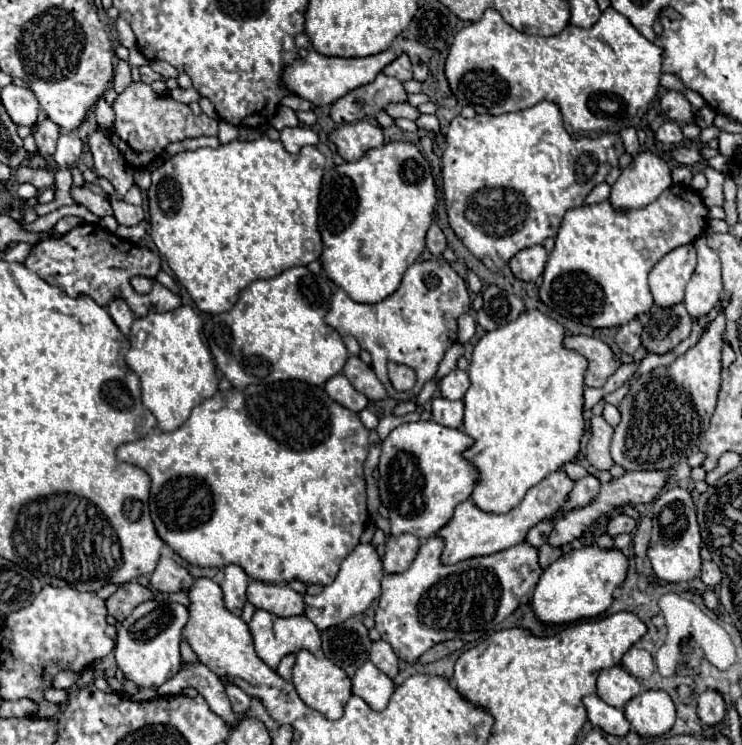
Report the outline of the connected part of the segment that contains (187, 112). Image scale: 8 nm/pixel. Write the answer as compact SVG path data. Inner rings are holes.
M133 82L113 104L115 110L115 130L111 132L111 142L119 148L123 158L133 168L149 166L171 142L197 136L217 136L217 120L201 114L195 116L189 106L175 102L171 96L159 96L149 84Z

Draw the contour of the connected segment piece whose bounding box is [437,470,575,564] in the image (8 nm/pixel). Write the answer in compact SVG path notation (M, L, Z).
M557 470L551 476L547 476L545 480L541 480L537 486L533 486L527 492L527 496L523 498L523 502L519 506L515 506L513 510L509 510L507 514L489 514L489 512L479 510L471 500L461 502L457 506L457 510L453 512L453 518L437 532L437 536L445 542L443 554L441 554L441 564L457 564L467 558L495 554L495 552L501 552L515 544L521 544L531 526L535 526L537 522L541 522L545 518L553 518L559 512L559 508L563 506L563 500L571 492L573 484L575 482L569 480L563 470Z

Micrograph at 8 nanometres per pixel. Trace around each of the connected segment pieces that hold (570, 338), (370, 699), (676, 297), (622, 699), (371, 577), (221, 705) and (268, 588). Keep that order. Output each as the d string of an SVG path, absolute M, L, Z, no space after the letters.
M567 334L565 336L565 348L579 352L587 360L587 370L585 370L585 384L601 388L605 380L621 366L621 362L615 358L611 348L591 336L581 336L581 334Z
M365 662L353 676L351 680L353 684L353 694L363 698L373 710L383 710L395 690L393 680L383 674L377 666L373 666L373 662Z
M691 244L679 246L663 256L649 274L649 288L653 300L661 308L683 302L685 286L695 270L695 248Z
M623 666L601 670L597 676L597 696L609 706L623 708L633 696L641 692L641 684Z
M359 544L343 562L339 568L337 578L333 584L325 586L321 594L309 596L305 594L305 616L319 628L327 630L329 626L337 626L337 622L345 622L345 618L363 614L375 598L381 594L381 576L383 576L383 566L377 556L377 550L373 544Z
M197 662L197 664L183 664L181 670L179 670L179 674L175 674L173 678L169 678L165 684L161 684L157 688L157 694L159 696L181 694L181 690L189 688L189 686L193 686L193 688L199 690L199 694L207 700L209 708L217 716L221 716L229 728L237 726L237 718L235 718L235 712L231 710L231 702L227 700L225 686L221 684L219 676L213 674L201 662Z
M251 580L247 588L247 602L251 602L259 610L277 614L279 618L303 614L303 596L281 584L263 584Z

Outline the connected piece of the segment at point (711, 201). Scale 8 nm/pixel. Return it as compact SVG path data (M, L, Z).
M707 166L705 176L707 176L707 188L701 192L703 202L707 206L721 206L723 204L723 174Z

